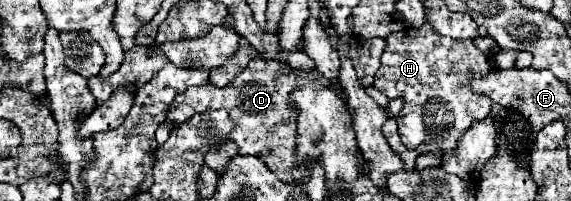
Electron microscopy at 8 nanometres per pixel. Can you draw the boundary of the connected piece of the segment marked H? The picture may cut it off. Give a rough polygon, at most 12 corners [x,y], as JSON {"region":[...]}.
{"region":[[404,28],[386,38],[374,88],[404,98],[402,144],[442,154],[486,118],[470,40]]}

